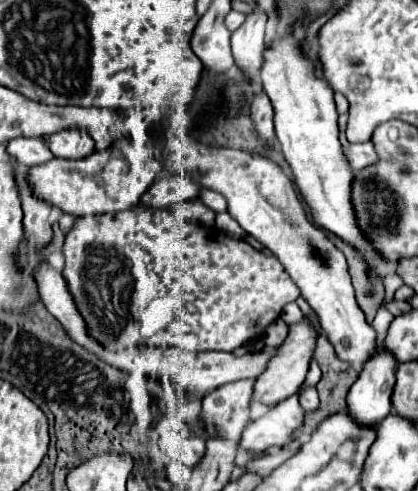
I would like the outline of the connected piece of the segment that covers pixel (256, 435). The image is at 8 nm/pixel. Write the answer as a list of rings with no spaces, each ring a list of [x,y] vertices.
[[[300,386],[296,394],[282,400],[258,420],[252,420],[242,432],[240,446],[250,452],[266,452],[270,448],[284,448],[290,444],[294,440],[294,432],[304,424],[306,418],[306,412],[298,402],[302,390],[304,386]]]

